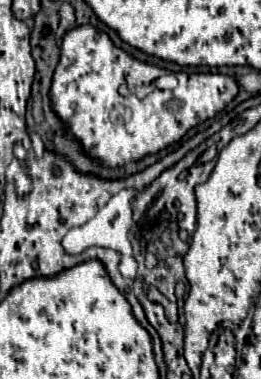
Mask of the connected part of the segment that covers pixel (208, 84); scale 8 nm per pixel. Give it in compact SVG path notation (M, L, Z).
M91 24L77 26L77 28L73 28L73 30L69 30L69 32L65 34L63 44L61 44L61 58L59 58L57 70L55 70L55 74L53 74L53 84L51 84L53 110L55 110L55 112L57 112L57 114L69 124L73 136L81 140L83 148L85 148L93 158L101 160L103 166L111 166L111 168L113 168L113 166L123 166L123 164L127 164L127 162L139 160L139 158L143 158L145 154L159 152L159 150L163 150L165 146L169 146L169 144L177 142L177 140L181 140L189 128L197 126L199 122L205 122L207 118L213 118L213 116L215 116L219 110L223 110L223 108L225 108L225 106L237 96L237 92L239 92L239 84L237 84L237 80L231 78L231 76L227 76L227 74L189 74L187 78L185 78L185 76L179 76L179 78L183 78L183 80L179 80L179 86L177 86L175 90L165 90L165 92L163 92L163 90L153 90L153 92L145 94L145 98L139 98L139 96L135 94L137 88L141 88L143 84L151 84L151 78L159 78L161 74L165 74L165 70L155 68L155 66L151 66L151 64L147 64L147 62L141 62L141 60L133 58L131 54L127 54L125 50L121 50L119 46L115 46L115 44L111 42L111 38L109 38L105 32L99 32L95 26L91 26Z

